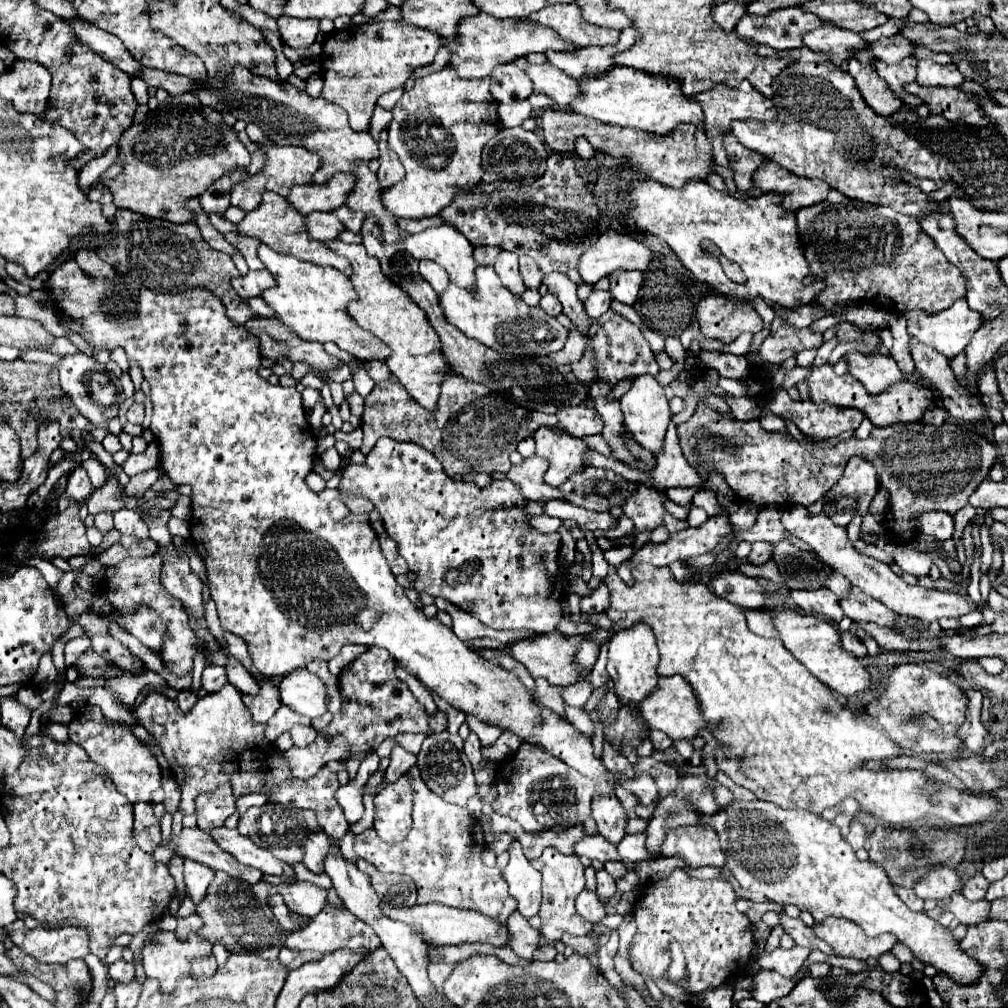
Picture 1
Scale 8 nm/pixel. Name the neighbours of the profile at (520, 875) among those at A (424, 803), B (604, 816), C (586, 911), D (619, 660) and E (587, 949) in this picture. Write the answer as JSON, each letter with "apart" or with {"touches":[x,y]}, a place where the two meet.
{"A":{"touches":[508,890]},"B":"apart","C":"apart","D":"apart","E":"apart"}

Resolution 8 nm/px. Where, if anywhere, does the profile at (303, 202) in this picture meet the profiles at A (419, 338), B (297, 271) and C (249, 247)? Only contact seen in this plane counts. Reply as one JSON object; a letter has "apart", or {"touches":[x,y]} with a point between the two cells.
{"A":"apart","B":"apart","C":"apart"}

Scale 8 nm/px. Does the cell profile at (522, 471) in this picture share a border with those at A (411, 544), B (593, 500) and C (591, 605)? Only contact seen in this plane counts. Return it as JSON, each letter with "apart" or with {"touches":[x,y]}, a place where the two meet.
{"A":{"touches":[517,488]},"B":{"touches":[562,492]},"C":"apart"}

